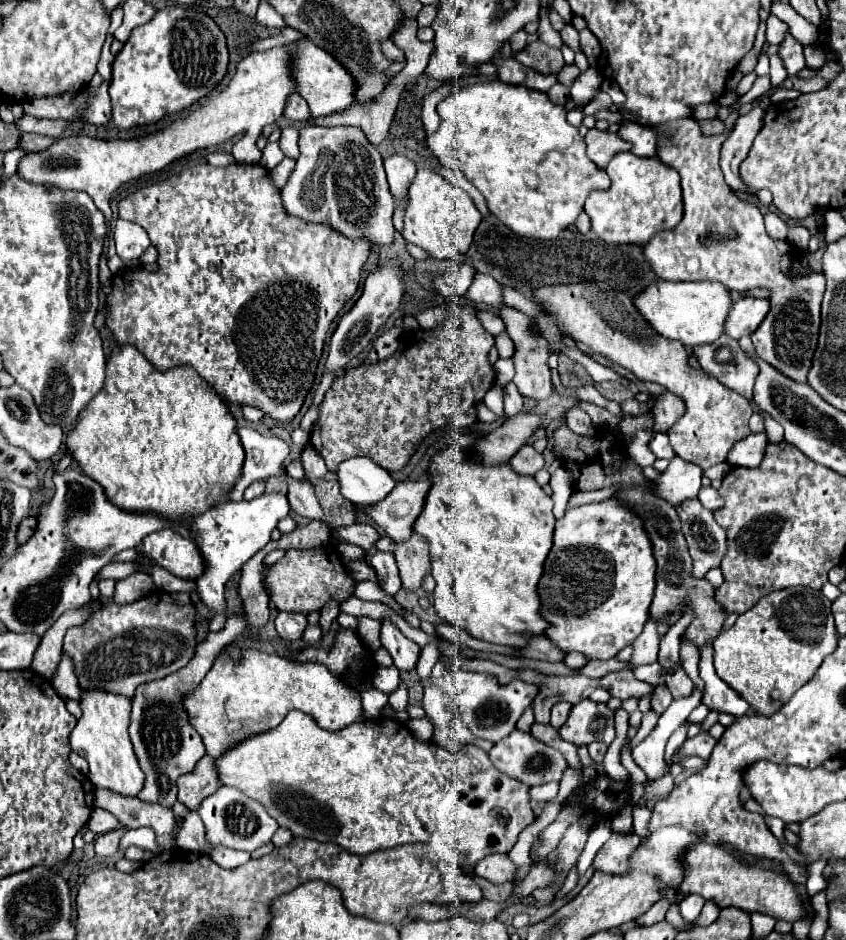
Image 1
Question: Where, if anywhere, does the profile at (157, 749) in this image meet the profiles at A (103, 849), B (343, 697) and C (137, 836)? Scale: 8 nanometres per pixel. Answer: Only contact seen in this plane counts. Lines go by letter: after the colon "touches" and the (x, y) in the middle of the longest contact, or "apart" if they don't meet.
A: apart
B: touches (186, 711)
C: apart

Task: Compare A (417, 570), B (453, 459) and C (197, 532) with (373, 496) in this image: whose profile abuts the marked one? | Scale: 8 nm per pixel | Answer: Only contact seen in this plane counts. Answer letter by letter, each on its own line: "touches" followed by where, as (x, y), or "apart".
A: apart
B: apart
C: apart

